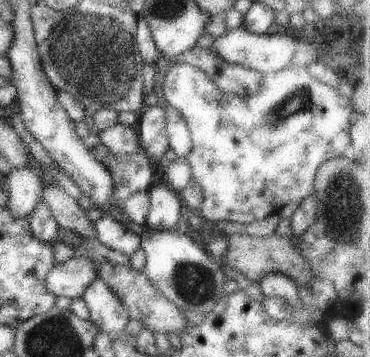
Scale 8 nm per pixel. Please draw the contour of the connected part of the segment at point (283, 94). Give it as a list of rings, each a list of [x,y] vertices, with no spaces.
[[[174,64],[168,68],[164,74],[162,83],[162,95],[168,103],[176,109],[180,117],[184,119],[191,133],[192,147],[186,156],[191,167],[191,177],[200,185],[203,201],[196,211],[204,221],[210,221],[216,224],[217,221],[232,221],[232,223],[252,223],[262,220],[268,215],[276,214],[288,203],[304,201],[307,197],[315,193],[315,177],[318,168],[328,159],[340,157],[340,155],[349,155],[351,145],[351,126],[350,116],[352,115],[352,101],[345,91],[340,91],[333,86],[325,84],[318,80],[312,73],[305,68],[284,68],[274,73],[263,73],[263,81],[260,84],[259,92],[251,96],[238,97],[223,92],[201,69],[195,68],[192,64]]]

